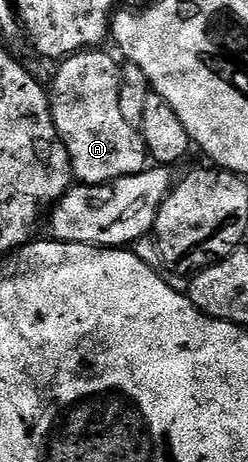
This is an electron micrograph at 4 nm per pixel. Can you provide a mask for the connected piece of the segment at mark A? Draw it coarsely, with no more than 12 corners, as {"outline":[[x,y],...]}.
{"outline":[[106,50],[57,65],[50,109],[78,184],[146,171]]}

